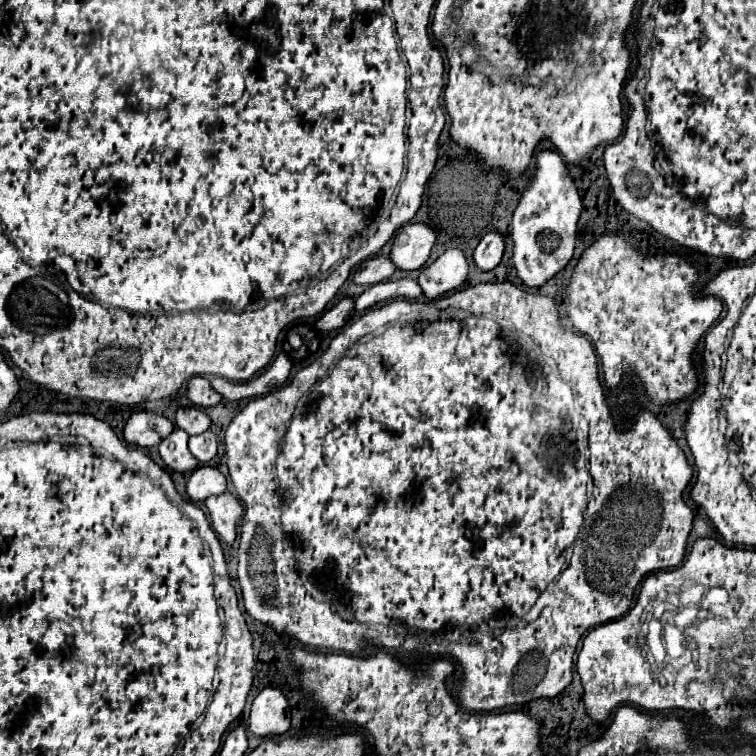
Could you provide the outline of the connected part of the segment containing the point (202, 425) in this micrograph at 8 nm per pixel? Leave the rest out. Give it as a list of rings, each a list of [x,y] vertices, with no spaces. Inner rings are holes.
[[[198,407],[178,409],[176,425],[180,429],[184,429],[188,435],[200,435],[200,433],[210,429],[210,417],[202,409],[198,409]]]

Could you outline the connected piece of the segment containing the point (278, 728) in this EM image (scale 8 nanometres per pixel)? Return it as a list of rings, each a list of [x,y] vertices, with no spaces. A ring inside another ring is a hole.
[[[264,689],[252,703],[248,731],[258,737],[284,735],[290,727],[290,707],[278,689]]]

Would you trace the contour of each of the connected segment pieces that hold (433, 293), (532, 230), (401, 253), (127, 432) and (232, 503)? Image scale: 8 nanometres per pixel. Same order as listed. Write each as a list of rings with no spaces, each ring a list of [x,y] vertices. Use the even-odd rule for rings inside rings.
[[[460,249],[444,251],[430,267],[426,267],[418,275],[418,285],[422,287],[424,297],[436,299],[454,291],[466,281],[468,275],[468,261]]]
[[[544,149],[536,155],[536,161],[536,175],[520,197],[512,219],[512,263],[518,277],[528,287],[542,287],[568,265],[574,253],[576,223],[582,213],[582,199],[574,181],[568,177],[568,167],[562,157],[556,151]]]
[[[408,223],[400,227],[394,237],[390,261],[400,271],[416,271],[428,261],[434,241],[436,231],[432,227],[426,223]]]
[[[132,413],[124,425],[124,439],[136,447],[154,447],[172,433],[174,425],[156,413]]]
[[[226,491],[222,495],[208,497],[204,505],[210,513],[212,529],[224,543],[230,545],[236,539],[236,525],[238,525],[238,519],[242,517],[242,507],[238,499],[230,491]]]

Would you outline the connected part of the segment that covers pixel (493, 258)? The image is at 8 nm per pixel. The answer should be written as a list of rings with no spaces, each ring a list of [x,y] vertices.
[[[488,233],[474,249],[472,259],[480,271],[492,271],[500,263],[502,253],[504,253],[504,237],[500,233]]]

